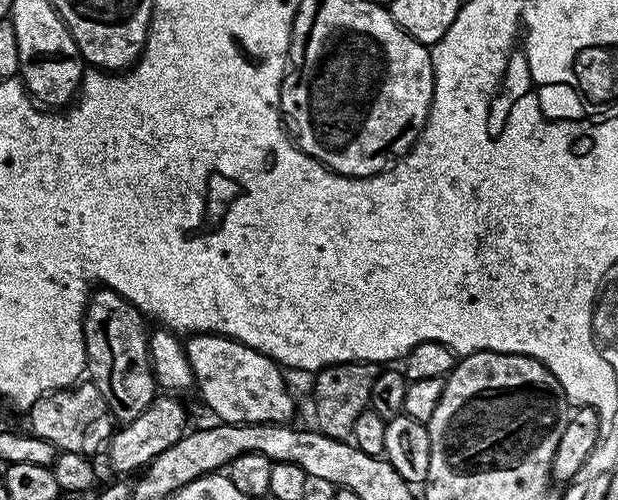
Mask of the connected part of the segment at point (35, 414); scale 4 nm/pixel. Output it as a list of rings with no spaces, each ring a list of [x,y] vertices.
[[[89,378],[71,387],[58,388],[46,396],[36,398],[36,402],[28,410],[28,416],[29,431],[52,442],[52,446],[56,446],[59,453],[71,452],[94,458],[97,452],[105,453],[109,449],[110,440],[116,431],[116,421],[110,413],[108,402],[104,402],[104,394],[100,394],[94,381]]]

